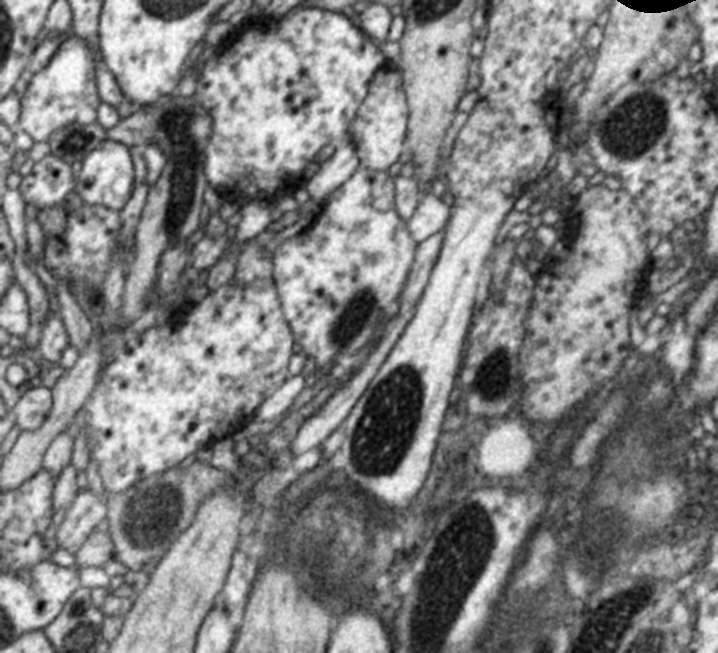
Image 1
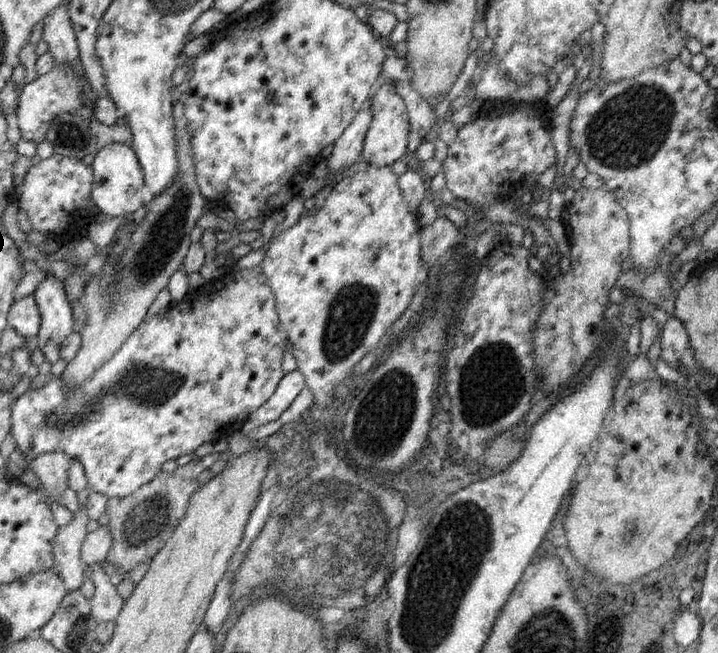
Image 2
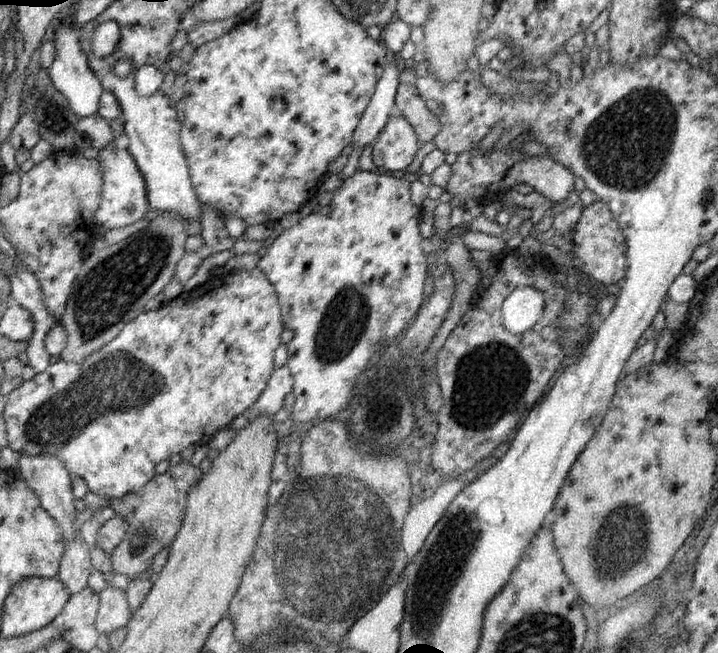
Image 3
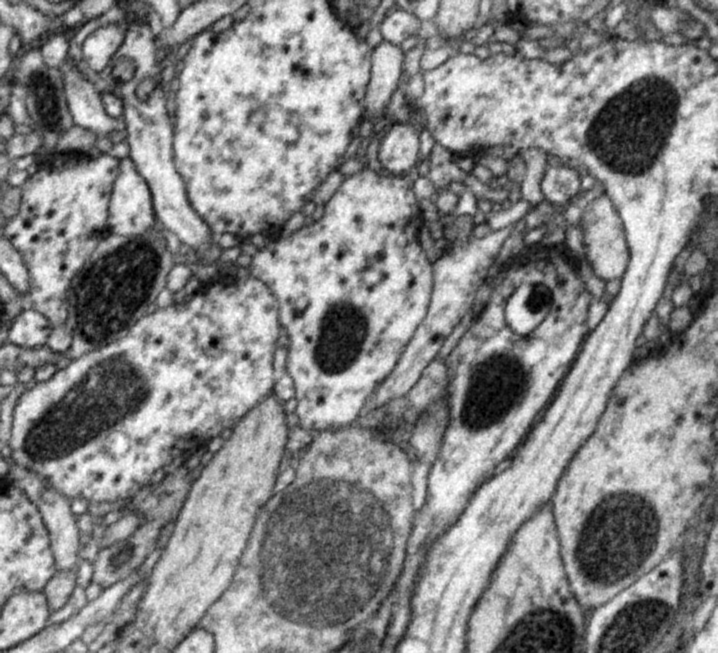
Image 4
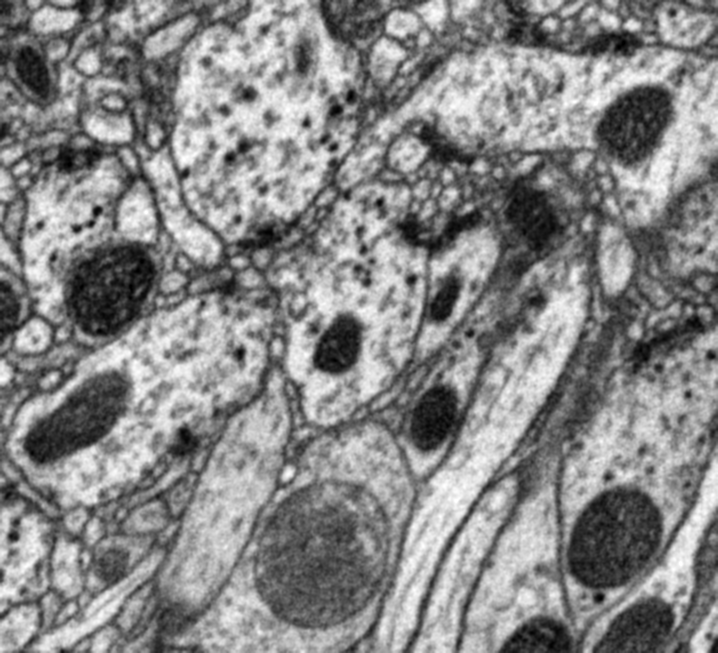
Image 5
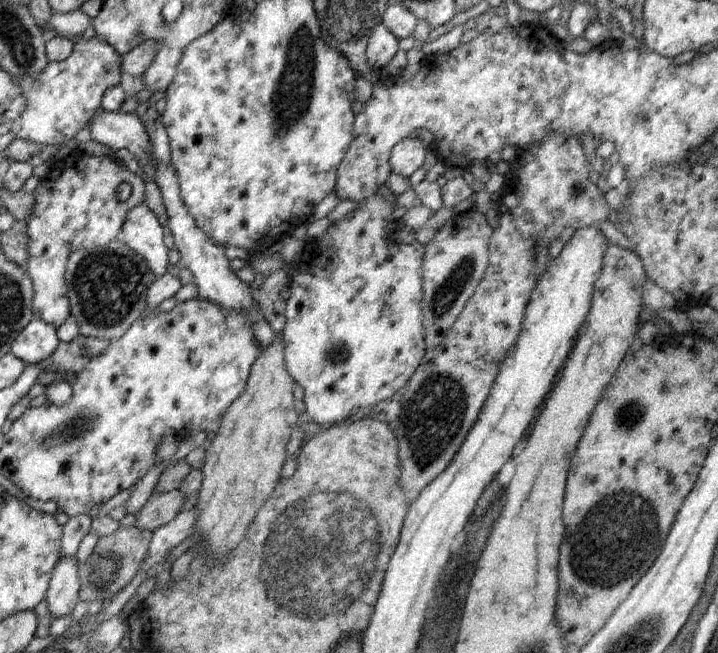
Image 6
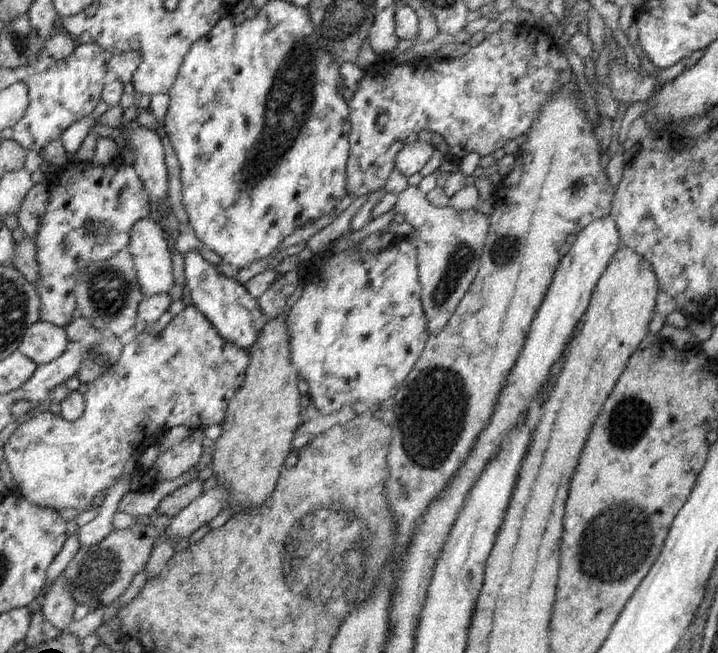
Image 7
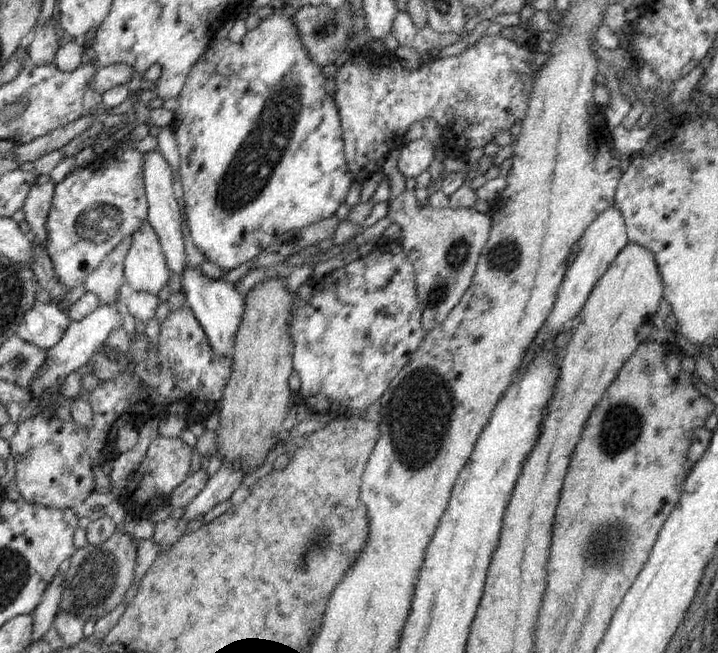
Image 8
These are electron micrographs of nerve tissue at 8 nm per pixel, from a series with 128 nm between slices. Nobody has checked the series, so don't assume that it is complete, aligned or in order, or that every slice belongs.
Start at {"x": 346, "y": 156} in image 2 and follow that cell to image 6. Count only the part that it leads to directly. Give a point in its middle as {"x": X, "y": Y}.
{"x": 383, "y": 45}

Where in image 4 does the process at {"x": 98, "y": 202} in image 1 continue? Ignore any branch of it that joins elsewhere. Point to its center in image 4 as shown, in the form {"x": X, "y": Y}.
{"x": 131, "y": 214}

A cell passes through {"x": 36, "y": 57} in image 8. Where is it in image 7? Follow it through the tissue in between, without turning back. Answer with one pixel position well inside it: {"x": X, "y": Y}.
{"x": 42, "y": 16}

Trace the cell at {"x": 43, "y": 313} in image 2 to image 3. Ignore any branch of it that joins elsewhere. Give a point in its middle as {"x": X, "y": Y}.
{"x": 24, "y": 289}

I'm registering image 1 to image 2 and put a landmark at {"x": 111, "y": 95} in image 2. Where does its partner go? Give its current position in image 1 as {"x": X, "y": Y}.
{"x": 110, "y": 93}

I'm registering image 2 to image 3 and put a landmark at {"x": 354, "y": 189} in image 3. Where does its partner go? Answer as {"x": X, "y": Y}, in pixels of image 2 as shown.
{"x": 349, "y": 189}

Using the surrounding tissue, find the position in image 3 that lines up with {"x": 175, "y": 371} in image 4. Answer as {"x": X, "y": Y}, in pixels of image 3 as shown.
{"x": 169, "y": 368}

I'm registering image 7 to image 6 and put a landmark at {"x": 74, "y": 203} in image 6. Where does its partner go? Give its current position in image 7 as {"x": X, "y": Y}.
{"x": 74, "y": 205}

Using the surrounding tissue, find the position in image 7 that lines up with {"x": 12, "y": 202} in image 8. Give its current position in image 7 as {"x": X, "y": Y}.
{"x": 11, "y": 214}

